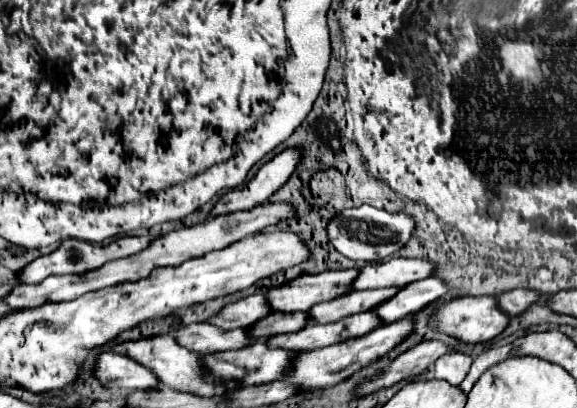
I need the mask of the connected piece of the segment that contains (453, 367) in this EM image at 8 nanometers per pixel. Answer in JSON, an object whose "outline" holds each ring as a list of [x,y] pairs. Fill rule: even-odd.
{"outline":[[[445,354],[435,362],[435,378],[441,378],[451,386],[459,386],[465,380],[465,374],[469,374],[471,362],[473,358],[469,354]]]}

